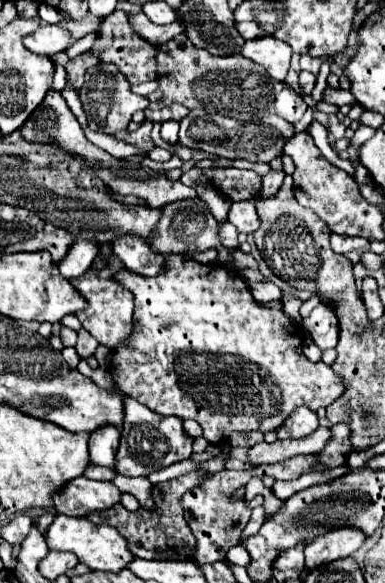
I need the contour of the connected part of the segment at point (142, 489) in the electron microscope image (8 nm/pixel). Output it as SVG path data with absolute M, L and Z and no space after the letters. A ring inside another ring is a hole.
M117 476L113 480L113 484L127 494L133 494L143 510L149 512L157 512L157 504L153 502L153 494L151 494L151 482L147 478L127 478L127 476Z

